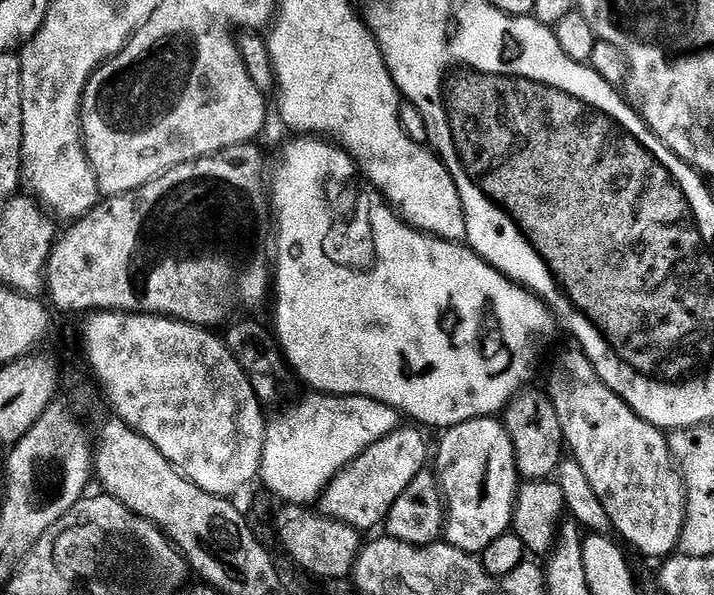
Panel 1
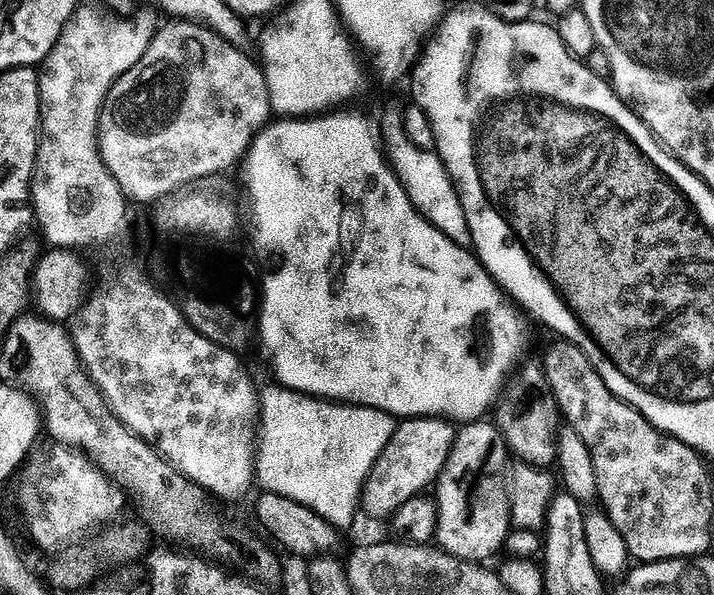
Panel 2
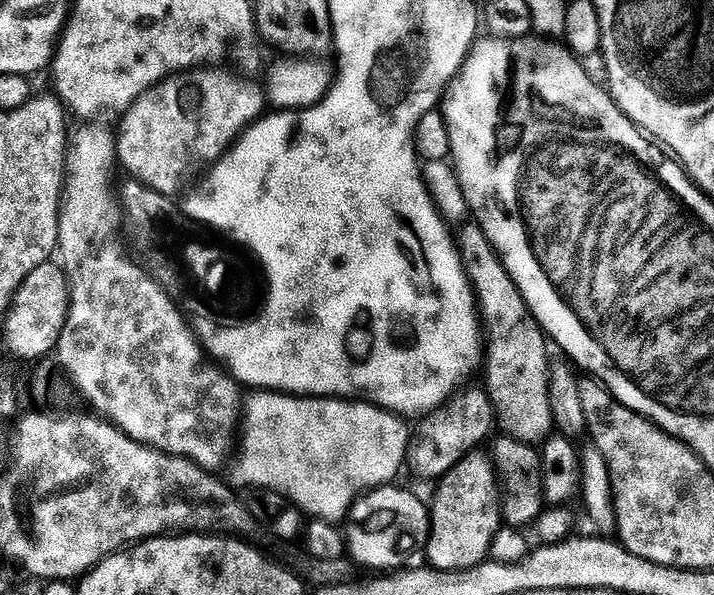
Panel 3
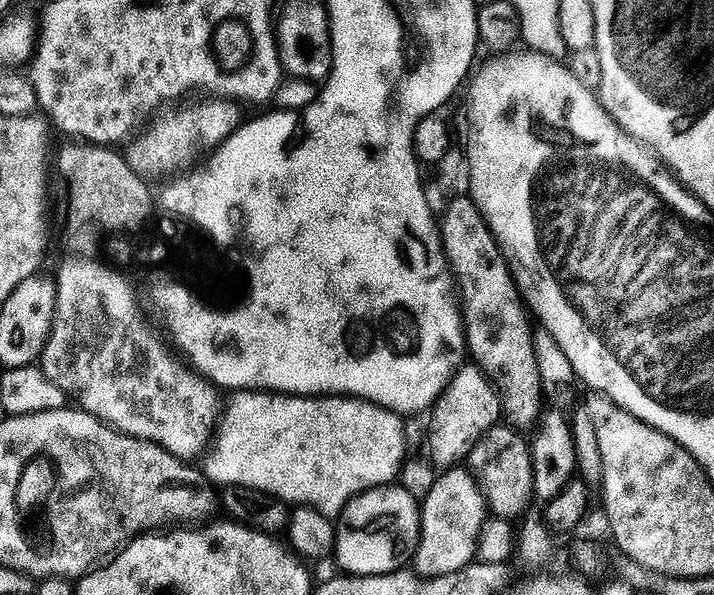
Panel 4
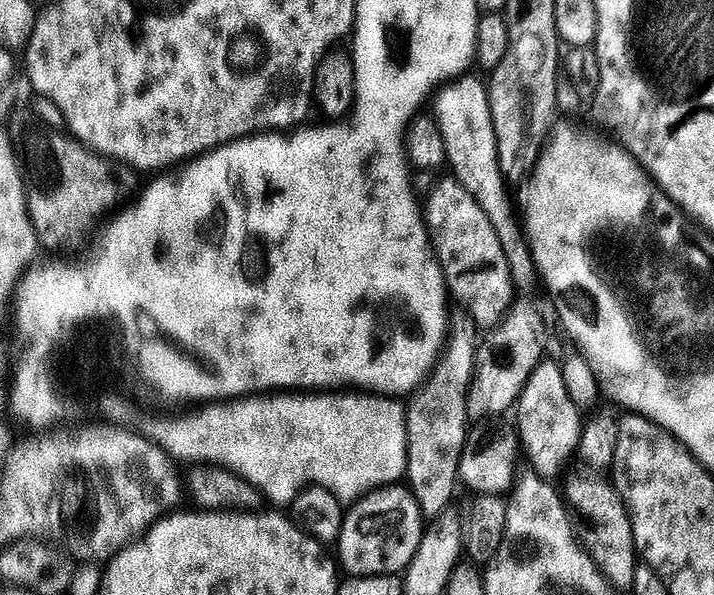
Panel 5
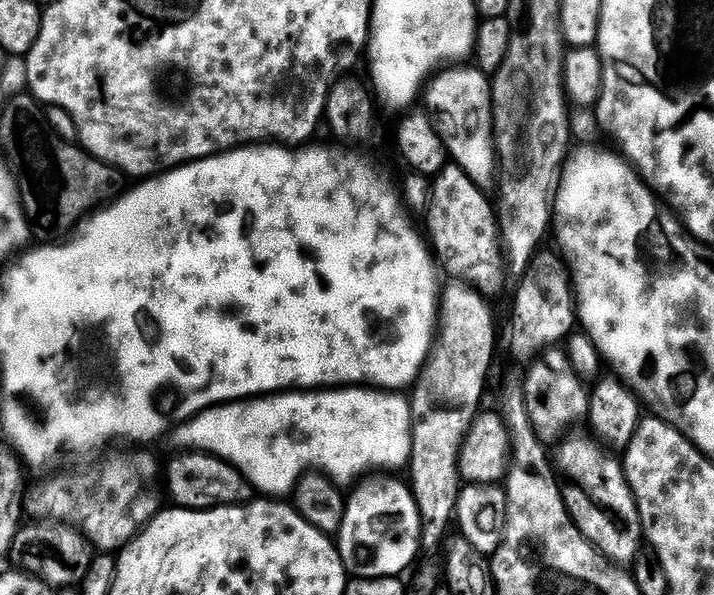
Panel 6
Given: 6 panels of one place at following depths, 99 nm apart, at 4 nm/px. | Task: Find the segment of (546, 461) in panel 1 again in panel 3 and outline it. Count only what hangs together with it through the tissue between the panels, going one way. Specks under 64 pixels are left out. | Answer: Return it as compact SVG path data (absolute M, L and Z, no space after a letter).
M468 222L463 225L464 228L458 232L458 247L460 250L460 257L464 260L464 269L468 271L468 277L472 282L472 287L476 289L476 298L478 301L478 307L480 309L480 314L482 317L482 328L486 333L486 372L488 368L488 385L486 385L486 391L488 394L489 400L492 402L494 409L494 420L498 425L499 431L503 435L514 438L520 444L526 444L529 446L537 446L536 444L543 445L545 441L549 439L547 437L551 433L553 434L556 427L554 410L551 409L551 370L552 364L550 359L548 360L548 348L550 349L550 340L549 337L544 335L544 330L541 328L540 324L532 316L532 311L528 309L528 303L522 298L522 294L518 290L518 286L510 278L507 270L504 268L504 263L501 262L500 256L497 252L492 249L492 243L486 238L486 234L480 229L479 224L475 222Z

